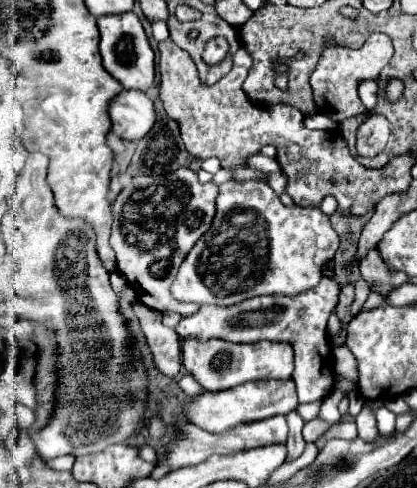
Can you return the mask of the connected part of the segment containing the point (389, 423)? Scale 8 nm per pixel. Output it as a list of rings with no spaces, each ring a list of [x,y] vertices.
[[[380,407],[376,411],[376,419],[378,419],[378,431],[382,435],[390,435],[396,429],[396,415],[392,411],[388,411],[386,407]]]

